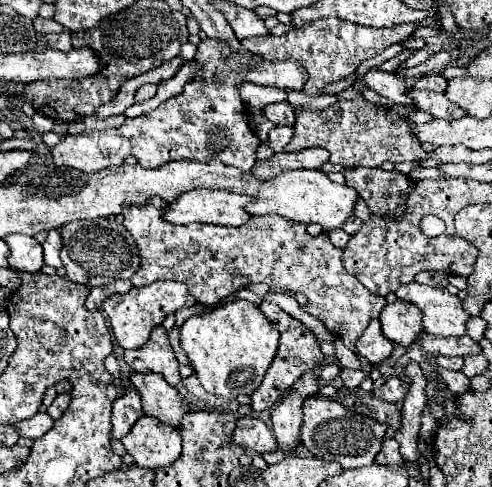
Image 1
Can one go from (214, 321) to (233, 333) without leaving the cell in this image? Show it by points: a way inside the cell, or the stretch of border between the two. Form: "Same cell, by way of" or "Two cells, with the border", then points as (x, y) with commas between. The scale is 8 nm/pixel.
Same cell, by way of (224, 330)

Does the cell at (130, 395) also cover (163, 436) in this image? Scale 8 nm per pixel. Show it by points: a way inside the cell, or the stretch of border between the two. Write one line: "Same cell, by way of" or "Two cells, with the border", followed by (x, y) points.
Two cells, with the border (121, 440), (122, 437), (125, 437), (130, 432), (130, 429), (132, 429), (134, 423), (138, 419), (140, 419), (140, 417), (144, 416)

